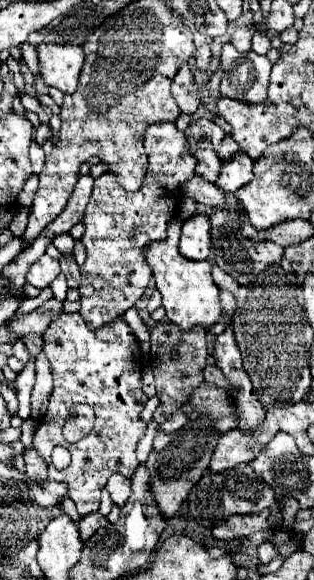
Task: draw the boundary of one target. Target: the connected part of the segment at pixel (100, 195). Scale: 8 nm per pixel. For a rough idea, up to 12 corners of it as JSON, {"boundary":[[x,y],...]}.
{"boundary":[[175,123],[149,125],[143,187],[95,179],[83,215],[79,315],[91,331],[149,285],[197,159]]}

